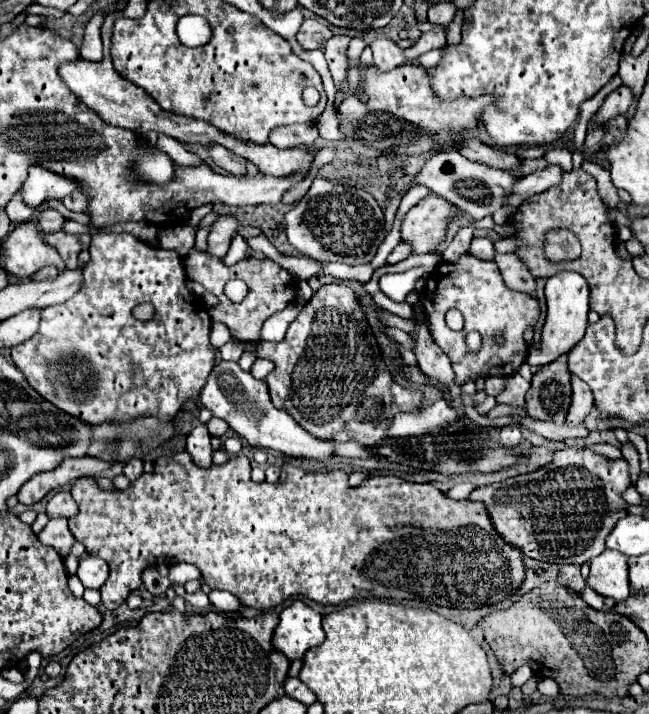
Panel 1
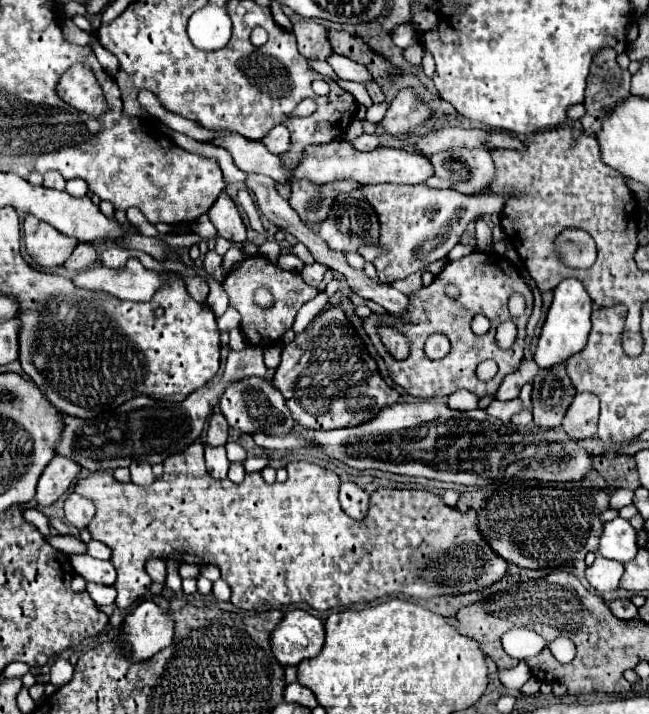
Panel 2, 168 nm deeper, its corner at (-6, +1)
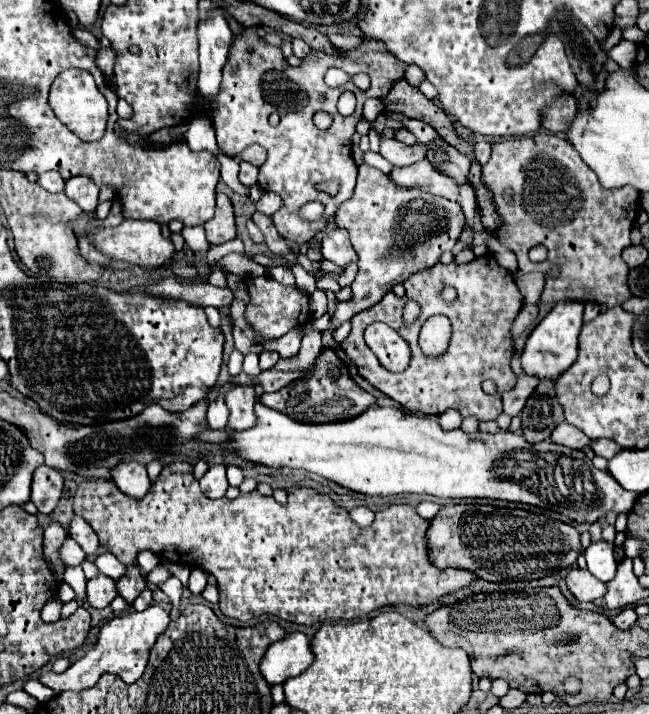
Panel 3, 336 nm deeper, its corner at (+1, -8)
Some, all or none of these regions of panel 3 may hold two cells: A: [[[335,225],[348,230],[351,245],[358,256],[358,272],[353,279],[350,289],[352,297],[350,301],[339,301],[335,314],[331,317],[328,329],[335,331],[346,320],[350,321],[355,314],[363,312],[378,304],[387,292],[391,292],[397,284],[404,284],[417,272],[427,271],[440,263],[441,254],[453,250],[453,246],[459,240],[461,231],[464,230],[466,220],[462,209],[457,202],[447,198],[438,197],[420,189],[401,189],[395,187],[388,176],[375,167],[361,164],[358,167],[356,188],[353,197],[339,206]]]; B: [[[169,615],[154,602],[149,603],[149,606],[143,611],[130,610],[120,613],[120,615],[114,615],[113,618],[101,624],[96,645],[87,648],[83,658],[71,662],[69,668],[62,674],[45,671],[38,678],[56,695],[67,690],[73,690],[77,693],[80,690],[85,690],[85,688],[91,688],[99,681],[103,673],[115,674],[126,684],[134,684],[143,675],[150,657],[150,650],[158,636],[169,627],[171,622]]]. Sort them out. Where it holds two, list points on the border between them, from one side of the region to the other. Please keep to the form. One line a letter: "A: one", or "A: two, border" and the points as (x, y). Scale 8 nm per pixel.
A: one
B: one

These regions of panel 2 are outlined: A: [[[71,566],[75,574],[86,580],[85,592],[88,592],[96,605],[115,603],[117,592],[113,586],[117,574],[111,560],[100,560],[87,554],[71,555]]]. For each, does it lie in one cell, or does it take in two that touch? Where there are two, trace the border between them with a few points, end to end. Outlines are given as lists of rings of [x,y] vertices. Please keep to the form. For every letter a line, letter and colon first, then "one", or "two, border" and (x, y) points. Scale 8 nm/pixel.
A: two, border (86, 582), (92, 581), (112, 586)

